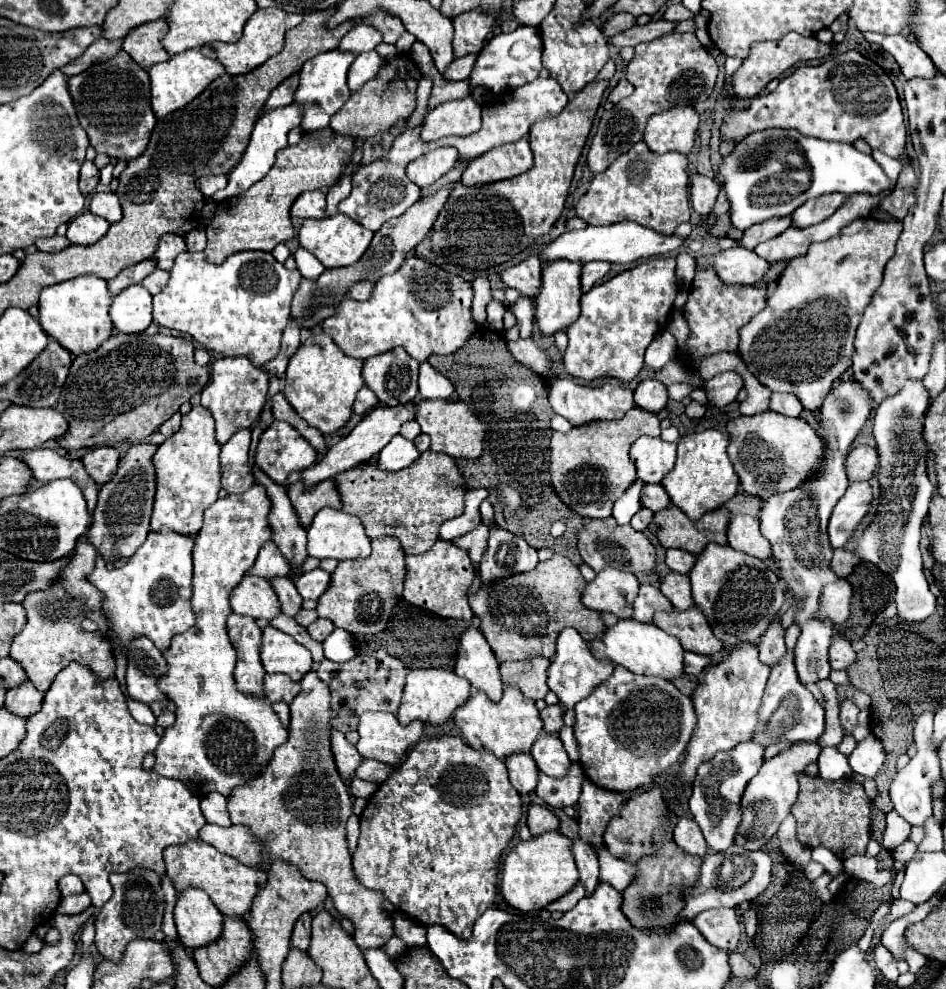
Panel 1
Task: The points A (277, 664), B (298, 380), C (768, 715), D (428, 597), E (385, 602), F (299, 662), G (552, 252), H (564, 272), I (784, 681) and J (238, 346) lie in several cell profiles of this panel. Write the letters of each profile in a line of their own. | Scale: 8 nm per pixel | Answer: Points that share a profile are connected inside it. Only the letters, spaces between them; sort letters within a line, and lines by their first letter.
A F
B
C I
D
E
G
H
J

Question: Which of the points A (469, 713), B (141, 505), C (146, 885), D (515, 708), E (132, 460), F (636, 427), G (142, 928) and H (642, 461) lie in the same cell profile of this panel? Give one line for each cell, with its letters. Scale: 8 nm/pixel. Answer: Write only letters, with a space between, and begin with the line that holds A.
A D
B E
C G
F
H

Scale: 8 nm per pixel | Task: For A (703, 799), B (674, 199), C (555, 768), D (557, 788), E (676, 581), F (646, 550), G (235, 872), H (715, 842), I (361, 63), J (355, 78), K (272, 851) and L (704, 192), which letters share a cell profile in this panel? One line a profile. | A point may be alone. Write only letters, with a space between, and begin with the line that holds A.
A H
B
C
D
E
F
G
I J
K
L

